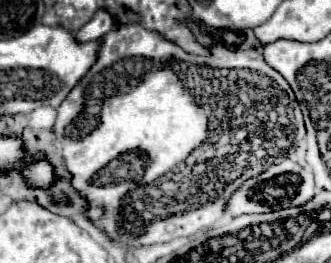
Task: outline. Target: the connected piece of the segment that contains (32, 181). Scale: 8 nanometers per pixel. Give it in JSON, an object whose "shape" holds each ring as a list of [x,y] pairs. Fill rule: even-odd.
{"shape":[[[38,161],[38,163],[30,163],[26,169],[22,169],[22,175],[26,177],[28,185],[38,185],[38,187],[48,187],[54,181],[52,175],[52,167],[46,161]]]}

